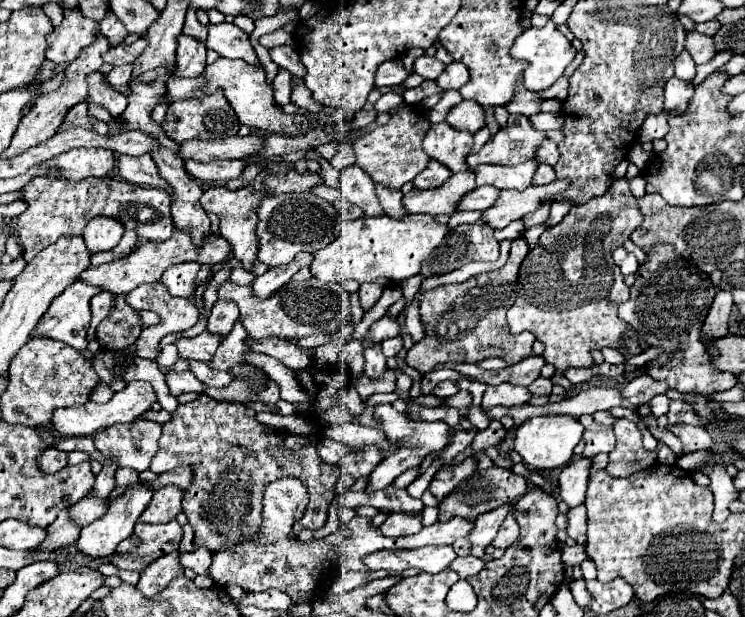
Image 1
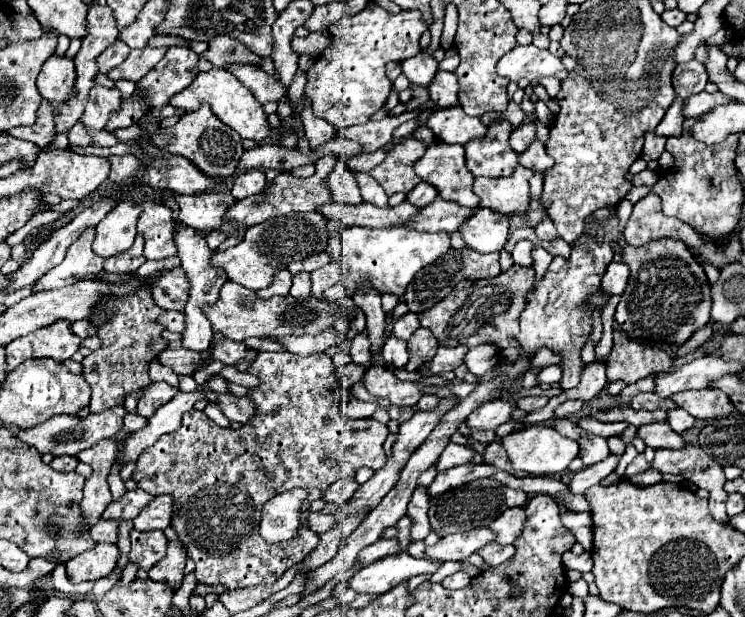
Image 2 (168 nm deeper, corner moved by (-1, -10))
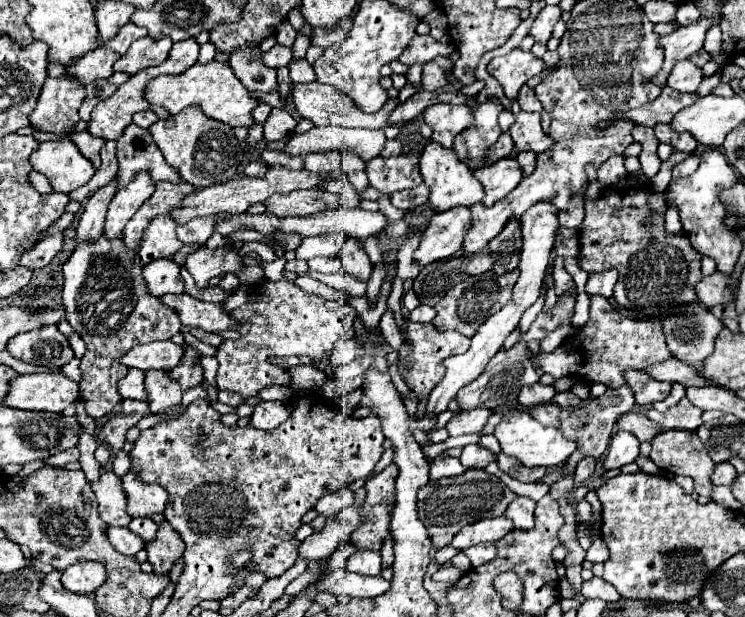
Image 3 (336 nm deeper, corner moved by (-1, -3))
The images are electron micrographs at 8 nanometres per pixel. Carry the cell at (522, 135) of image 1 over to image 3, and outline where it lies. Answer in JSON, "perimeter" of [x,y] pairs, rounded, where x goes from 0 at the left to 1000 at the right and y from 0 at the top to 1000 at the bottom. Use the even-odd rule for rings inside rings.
{"perimeter":[[[659,164],[646,167],[635,180],[638,203],[611,222],[608,241],[613,245],[619,261],[630,264],[632,274],[643,274],[654,267],[656,238],[664,235],[672,219],[672,206],[667,199],[672,180],[675,180],[672,167],[659,167]]]}

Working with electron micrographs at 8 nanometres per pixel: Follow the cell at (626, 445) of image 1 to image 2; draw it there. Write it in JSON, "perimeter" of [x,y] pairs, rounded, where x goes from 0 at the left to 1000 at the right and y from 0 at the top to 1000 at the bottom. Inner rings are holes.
{"perimeter":[[[922,721],[915,729],[879,729],[878,746],[874,752],[863,742],[863,736],[858,736],[844,755],[842,755],[842,765],[839,765],[839,775],[847,775],[852,771],[855,765],[866,765],[868,759],[882,760],[889,768],[914,770],[917,775],[922,775],[925,781],[936,784],[938,791],[946,791],[952,797],[952,827],[954,827],[954,836],[973,849],[979,840],[976,840],[976,830],[973,830],[973,807],[976,807],[976,797],[970,794],[970,784],[976,781],[973,768],[970,768],[970,759],[957,746],[957,742],[946,742],[941,736],[941,726],[932,721]]]}

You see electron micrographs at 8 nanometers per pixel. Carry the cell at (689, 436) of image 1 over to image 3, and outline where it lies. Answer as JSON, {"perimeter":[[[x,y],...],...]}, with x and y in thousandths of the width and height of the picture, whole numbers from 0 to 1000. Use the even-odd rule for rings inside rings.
{"perimeter":[[[863,669],[834,673],[834,679],[828,682],[828,692],[847,699],[858,715],[874,715],[877,708],[882,708],[887,702],[887,695],[874,679],[868,679]]]}

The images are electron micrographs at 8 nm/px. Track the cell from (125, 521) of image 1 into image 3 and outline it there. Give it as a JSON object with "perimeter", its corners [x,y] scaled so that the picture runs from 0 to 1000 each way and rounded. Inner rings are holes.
{"perimeter":[[[111,906],[111,912],[101,912],[85,925],[82,945],[87,955],[101,961],[125,961],[141,945],[141,912]]]}

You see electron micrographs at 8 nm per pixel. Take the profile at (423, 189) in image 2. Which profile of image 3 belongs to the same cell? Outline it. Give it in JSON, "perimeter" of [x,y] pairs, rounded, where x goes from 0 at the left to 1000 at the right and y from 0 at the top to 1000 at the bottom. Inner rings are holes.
{"perimeter":[[[570,297],[554,303],[554,306],[544,306],[544,310],[533,310],[525,316],[525,329],[538,339],[538,342],[546,342],[546,339],[557,339],[557,335],[565,335],[570,332],[576,323],[576,303],[570,303]]]}

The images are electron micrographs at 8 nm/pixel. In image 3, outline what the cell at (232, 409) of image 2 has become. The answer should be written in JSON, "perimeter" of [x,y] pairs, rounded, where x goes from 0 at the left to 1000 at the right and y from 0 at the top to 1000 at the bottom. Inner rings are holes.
{"perimeter":[[[350,650],[350,653],[345,653],[340,660],[334,689],[345,692],[345,695],[369,695],[380,682],[385,682],[388,669],[391,669],[391,656],[388,653],[380,653],[380,650]]]}

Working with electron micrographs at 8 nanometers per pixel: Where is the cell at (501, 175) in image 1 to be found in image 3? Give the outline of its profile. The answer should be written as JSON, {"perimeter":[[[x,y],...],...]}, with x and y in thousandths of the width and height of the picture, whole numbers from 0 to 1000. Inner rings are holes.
{"perimeter":[[[678,254],[635,277],[635,284],[646,293],[651,306],[648,332],[659,335],[664,326],[678,323],[678,316],[683,316],[683,310],[689,310],[694,297],[699,297],[702,271],[691,254]]]}

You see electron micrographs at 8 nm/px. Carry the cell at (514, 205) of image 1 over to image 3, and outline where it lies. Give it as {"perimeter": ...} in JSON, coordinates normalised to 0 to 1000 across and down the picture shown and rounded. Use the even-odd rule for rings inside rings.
{"perimeter":[[[611,335],[584,348],[565,384],[554,420],[568,433],[573,426],[608,417],[619,407],[619,391],[630,378],[630,361],[635,361],[630,348],[630,335]]]}

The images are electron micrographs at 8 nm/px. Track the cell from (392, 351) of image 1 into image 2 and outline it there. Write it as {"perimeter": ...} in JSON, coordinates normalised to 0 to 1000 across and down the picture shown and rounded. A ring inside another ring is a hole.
{"perimeter":[[[519,545],[517,558],[514,558],[514,583],[522,593],[530,596],[541,596],[549,587],[549,571],[546,571],[546,558],[530,545]]]}

